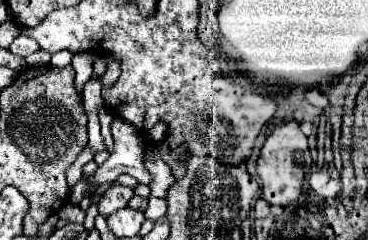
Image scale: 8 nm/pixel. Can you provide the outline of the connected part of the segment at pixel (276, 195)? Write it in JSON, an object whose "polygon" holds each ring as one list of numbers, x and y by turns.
{"polygon":[[295,119,283,121,273,129,273,133,265,139,265,145,257,159,257,175,261,179,263,199,271,205,289,205,295,203,301,195,303,179,313,167,311,151,307,145,307,137,301,133,299,123]]}

